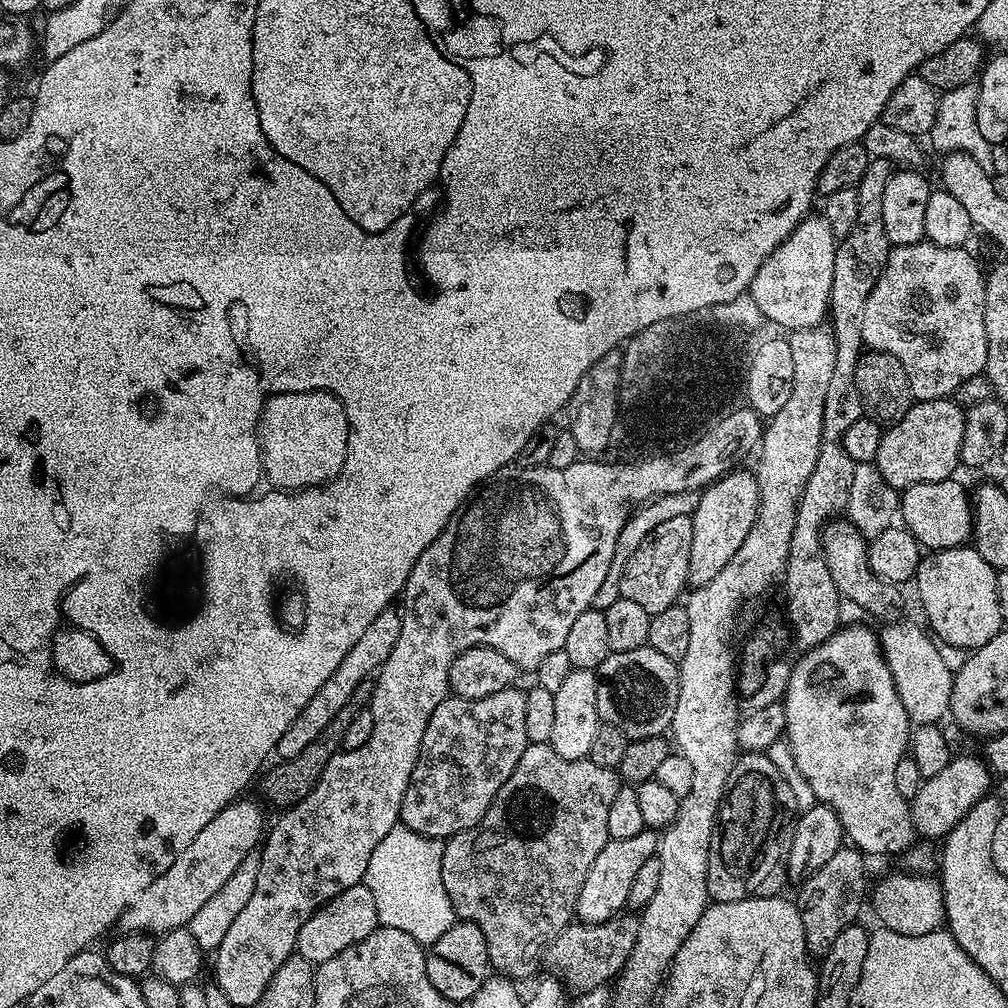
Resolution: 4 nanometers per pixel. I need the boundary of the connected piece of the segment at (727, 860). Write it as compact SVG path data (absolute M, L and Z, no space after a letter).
M741 751L739 755L737 755L734 766L730 770L730 778L724 787L724 797L722 798L720 809L716 815L716 829L712 832L712 841L710 842L710 858L708 859L708 895L715 903L721 904L722 902L749 900L749 898L752 897L752 895L750 895L750 890L754 890L754 888L758 888L758 886L762 886L762 884L766 884L766 882L770 882L770 880L774 878L772 874L774 874L774 868L776 868L778 860L787 861L788 852L786 851L786 846L790 846L790 842L792 841L792 839L788 837L788 832L794 832L796 829L796 822L790 822L790 820L798 819L798 814L790 814L790 812L786 810L786 804L782 802L782 796L780 796L780 794L788 791L790 790L786 790L786 784L782 784L782 774L778 774L778 769L774 767L774 762L770 762L767 751Z

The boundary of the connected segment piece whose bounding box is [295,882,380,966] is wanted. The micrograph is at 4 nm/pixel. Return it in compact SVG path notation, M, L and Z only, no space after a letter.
M362 882L348 887L346 890L330 899L322 907L306 920L304 926L298 932L298 942L295 953L306 958L313 966L319 966L322 962L334 958L342 950L356 945L379 927L377 907L368 887Z

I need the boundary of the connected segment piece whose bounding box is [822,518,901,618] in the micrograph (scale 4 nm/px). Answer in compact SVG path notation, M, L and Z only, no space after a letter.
M833 518L824 525L822 533L826 566L830 566L830 578L838 586L841 597L852 604L857 604L864 612L872 616L892 618L900 604L901 589L889 584L874 575L868 565L868 540L861 529L856 528L847 518Z

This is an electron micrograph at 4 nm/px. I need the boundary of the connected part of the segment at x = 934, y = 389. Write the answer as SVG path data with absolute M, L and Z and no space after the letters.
M919 240L917 244L898 244L889 251L888 261L882 270L882 274L878 278L878 282L874 286L874 290L870 290L870 298L866 298L866 306L862 309L862 338L864 339L865 349L873 352L885 352L886 354L894 354L894 358L898 358L898 362L902 362L902 370L906 370L906 378L910 378L910 390L912 391L913 401L917 400L943 400L951 397L962 386L962 382L966 382L968 378L974 378L981 375L986 366L986 318L984 317L984 281L986 279L985 269L980 269L980 264L974 257L968 253L967 247L951 248L950 246L934 246L929 240Z

